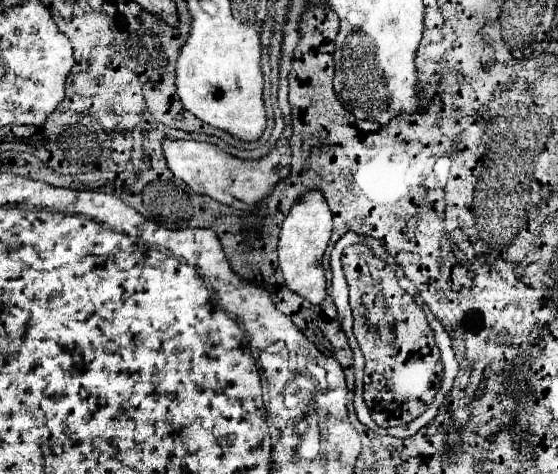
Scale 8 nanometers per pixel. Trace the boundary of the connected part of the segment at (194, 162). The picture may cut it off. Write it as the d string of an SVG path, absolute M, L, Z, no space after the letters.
M286 127L286 131L282 133L280 141L270 151L270 155L266 155L260 161L236 159L210 143L172 141L172 139L164 141L164 155L174 177L182 179L194 193L208 195L214 201L230 205L234 209L252 211L260 205L260 201L264 201L274 191L280 179L286 179L286 175L290 175L290 159L292 159L290 127Z

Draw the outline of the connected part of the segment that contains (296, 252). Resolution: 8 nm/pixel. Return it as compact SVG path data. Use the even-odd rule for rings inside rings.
M308 191L296 205L290 209L288 217L284 219L280 241L278 241L278 255L280 255L280 269L284 275L284 285L298 293L300 297L308 299L312 305L320 305L326 299L326 279L322 269L322 257L332 233L332 213L326 205L326 199L320 191Z

